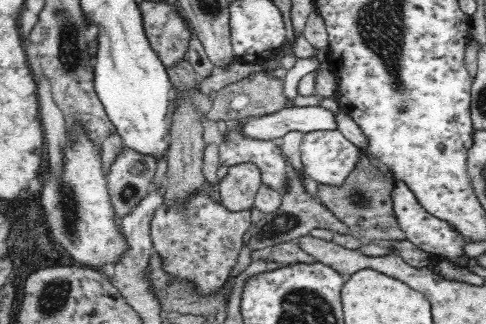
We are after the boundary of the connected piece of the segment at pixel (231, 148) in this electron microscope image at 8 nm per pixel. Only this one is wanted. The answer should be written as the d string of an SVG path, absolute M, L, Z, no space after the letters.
M232 130L226 138L226 142L222 141L219 146L219 161L222 166L234 166L244 162L253 162L258 169L262 170L261 182L268 185L270 189L277 190L278 193L286 192L288 168L290 164L286 164L286 156L282 156L284 150L278 148L270 139L251 139L242 133L238 134L236 130Z

